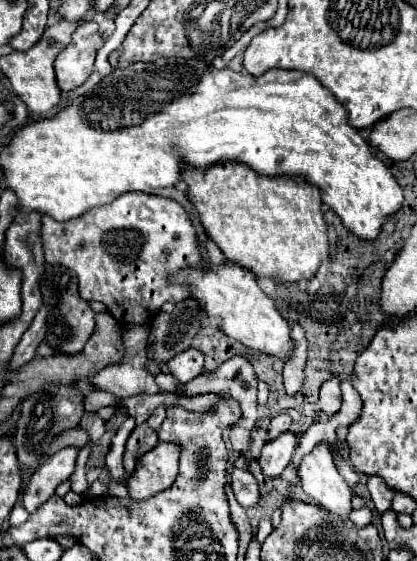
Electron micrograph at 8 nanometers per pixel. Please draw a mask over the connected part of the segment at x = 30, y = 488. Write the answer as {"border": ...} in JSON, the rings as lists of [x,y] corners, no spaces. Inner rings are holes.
{"border":[[[66,446],[54,456],[48,456],[46,462],[32,474],[24,496],[22,496],[22,506],[28,512],[34,512],[42,502],[46,502],[54,490],[70,478],[74,472],[74,462],[78,458],[80,448],[76,446]]]}

